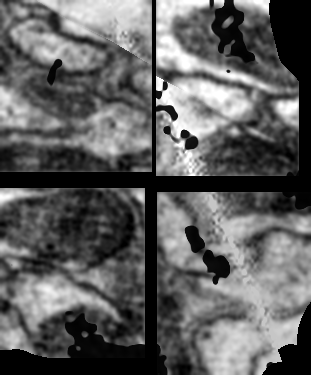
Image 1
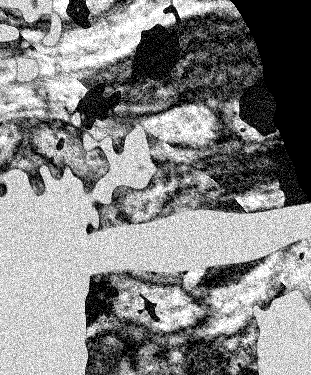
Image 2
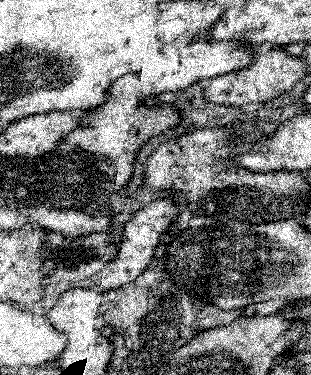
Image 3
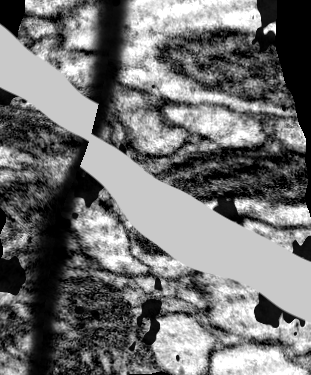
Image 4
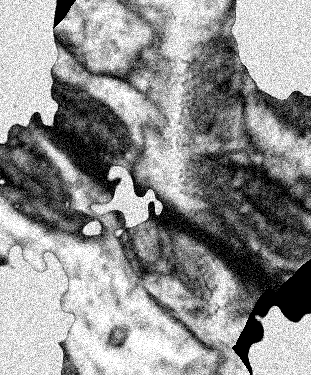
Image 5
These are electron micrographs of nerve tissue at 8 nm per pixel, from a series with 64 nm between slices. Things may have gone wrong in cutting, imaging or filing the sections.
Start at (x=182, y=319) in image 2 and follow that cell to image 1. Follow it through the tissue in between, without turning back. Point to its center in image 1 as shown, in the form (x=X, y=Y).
(x=172, y=226)

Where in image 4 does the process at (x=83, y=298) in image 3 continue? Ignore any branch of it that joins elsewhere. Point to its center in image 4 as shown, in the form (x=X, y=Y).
(x=179, y=341)

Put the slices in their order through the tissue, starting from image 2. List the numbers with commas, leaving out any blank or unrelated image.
2, 5, 4, 1, 3

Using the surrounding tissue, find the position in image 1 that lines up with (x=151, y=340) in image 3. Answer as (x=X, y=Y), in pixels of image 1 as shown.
(x=166, y=330)

